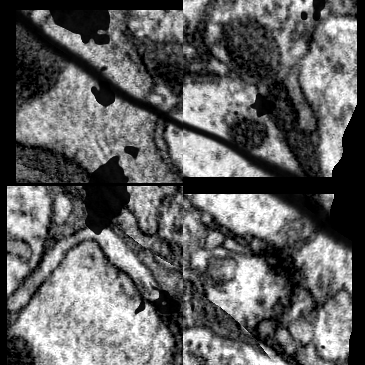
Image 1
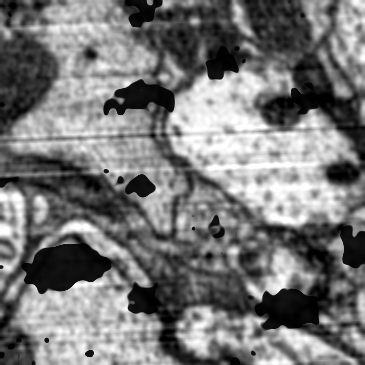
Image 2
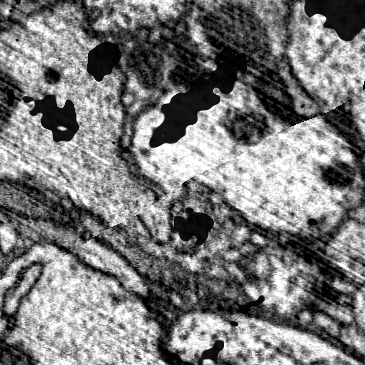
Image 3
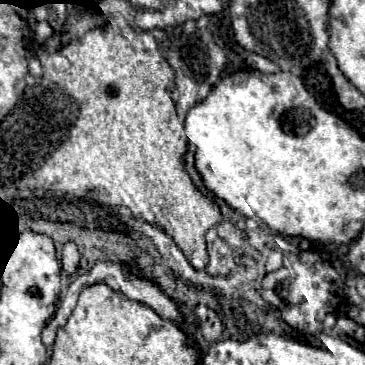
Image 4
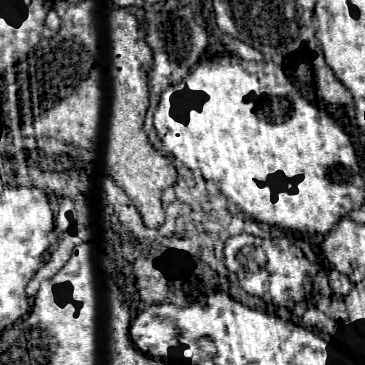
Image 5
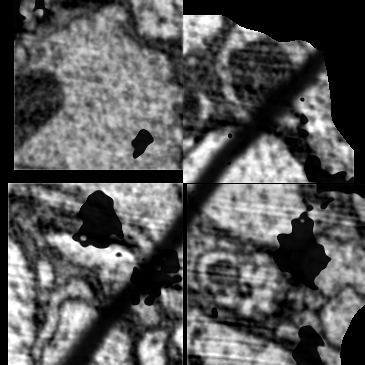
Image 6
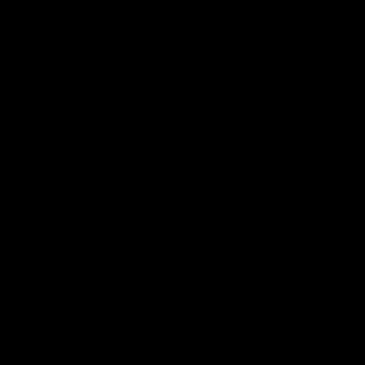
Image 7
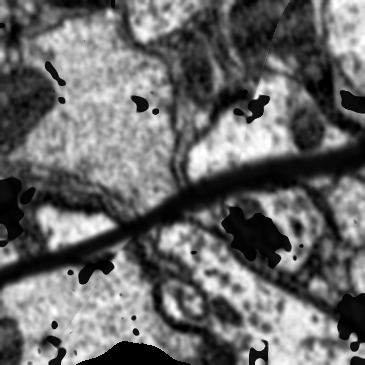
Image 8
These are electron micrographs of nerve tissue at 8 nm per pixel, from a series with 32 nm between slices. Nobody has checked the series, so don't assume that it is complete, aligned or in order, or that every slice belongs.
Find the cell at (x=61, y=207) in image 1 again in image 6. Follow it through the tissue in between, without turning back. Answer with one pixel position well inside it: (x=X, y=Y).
(x=46, y=273)

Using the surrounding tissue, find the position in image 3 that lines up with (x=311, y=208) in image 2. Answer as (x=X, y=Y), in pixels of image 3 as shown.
(x=307, y=210)

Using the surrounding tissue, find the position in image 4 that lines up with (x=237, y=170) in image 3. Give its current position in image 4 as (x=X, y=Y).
(x=258, y=177)

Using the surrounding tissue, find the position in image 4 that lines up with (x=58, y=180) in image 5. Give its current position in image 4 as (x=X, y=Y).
(x=61, y=228)

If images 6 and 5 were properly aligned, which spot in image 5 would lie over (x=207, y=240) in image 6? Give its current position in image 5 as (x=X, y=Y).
(x=234, y=223)

